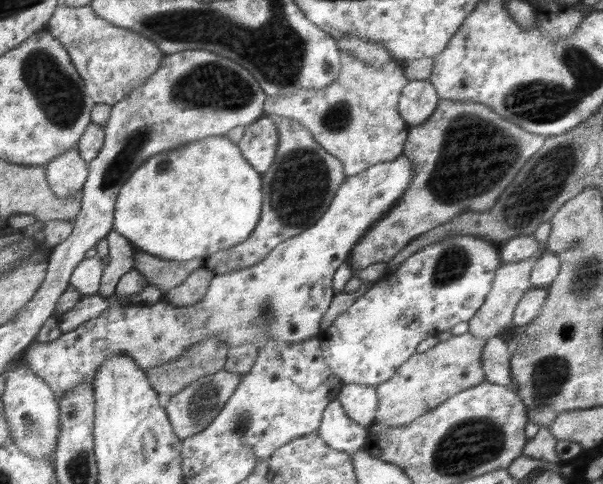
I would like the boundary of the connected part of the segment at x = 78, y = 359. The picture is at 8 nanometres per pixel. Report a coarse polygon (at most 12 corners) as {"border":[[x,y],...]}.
{"border":[[401,155],[346,177],[318,223],[198,304],[113,303],[25,349],[56,396],[127,354],[316,336],[334,273],[402,199]]}

